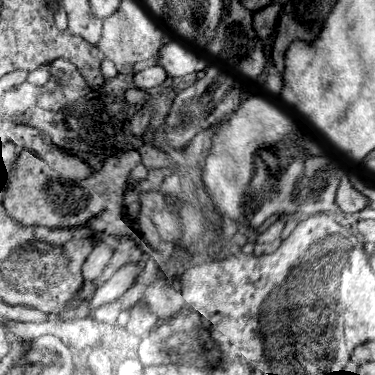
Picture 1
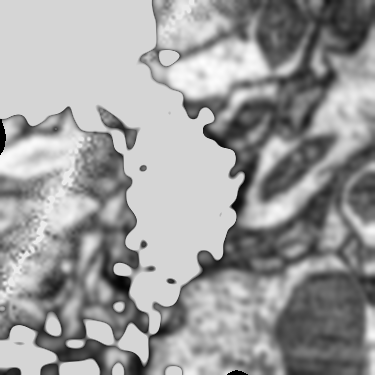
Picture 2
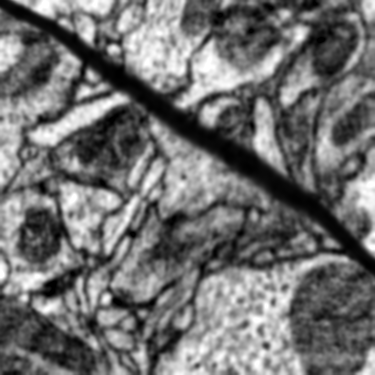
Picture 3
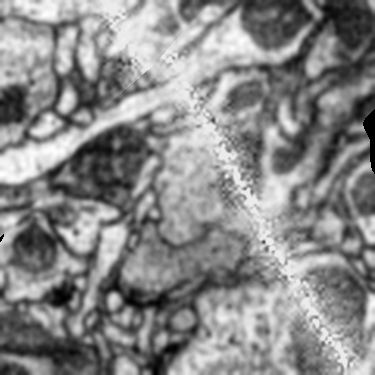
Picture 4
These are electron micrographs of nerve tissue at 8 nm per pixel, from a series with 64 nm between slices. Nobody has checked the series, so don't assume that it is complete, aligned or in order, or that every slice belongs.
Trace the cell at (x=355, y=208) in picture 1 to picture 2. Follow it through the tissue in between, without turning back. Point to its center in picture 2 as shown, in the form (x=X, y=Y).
(x=334, y=232)

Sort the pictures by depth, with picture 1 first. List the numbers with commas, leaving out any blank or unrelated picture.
1, 2, 4, 3

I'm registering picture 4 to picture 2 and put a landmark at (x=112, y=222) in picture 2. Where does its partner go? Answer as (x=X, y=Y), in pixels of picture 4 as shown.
(x=131, y=232)

